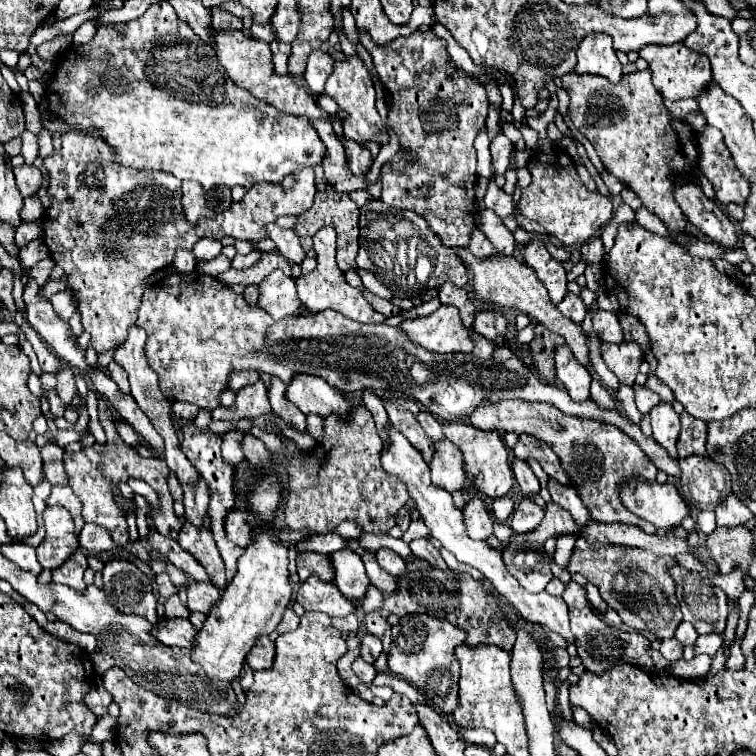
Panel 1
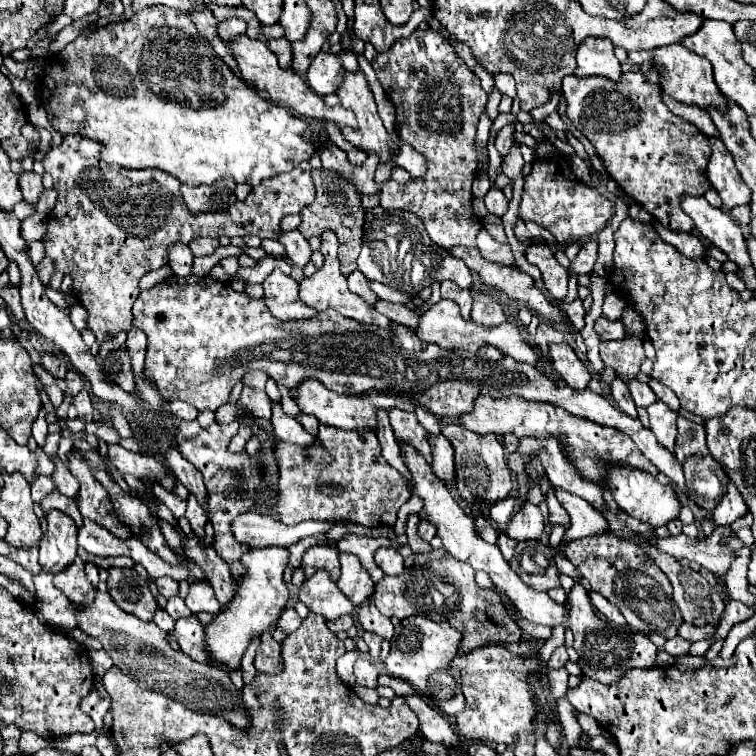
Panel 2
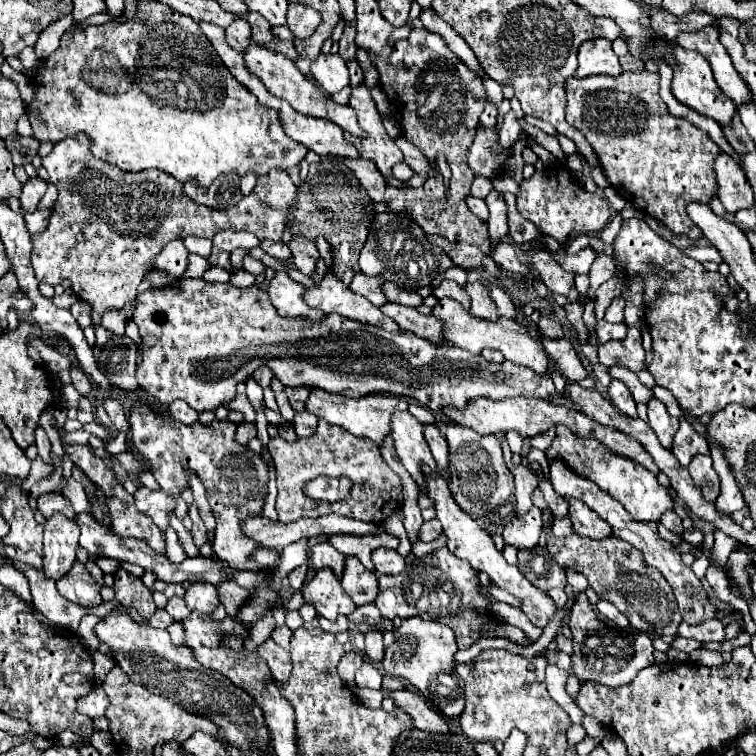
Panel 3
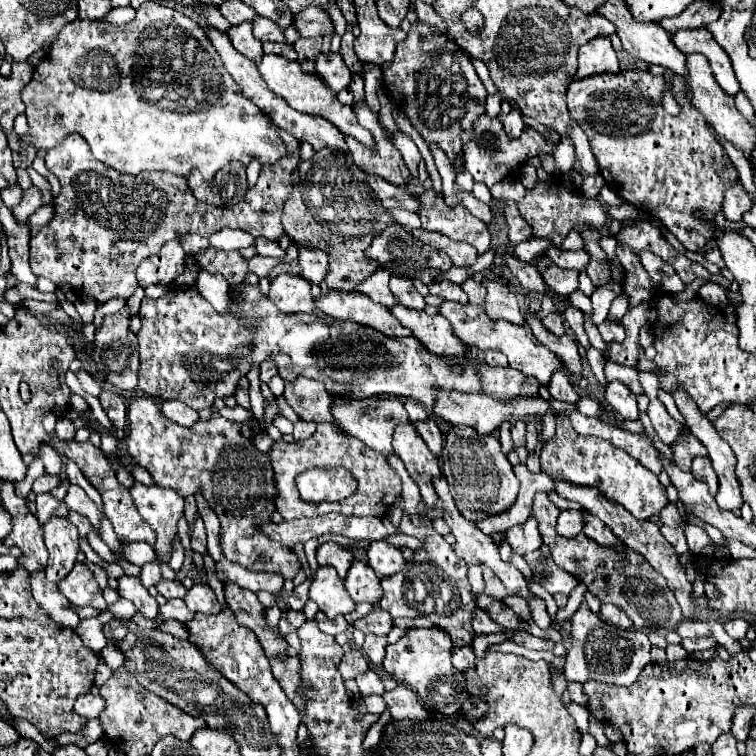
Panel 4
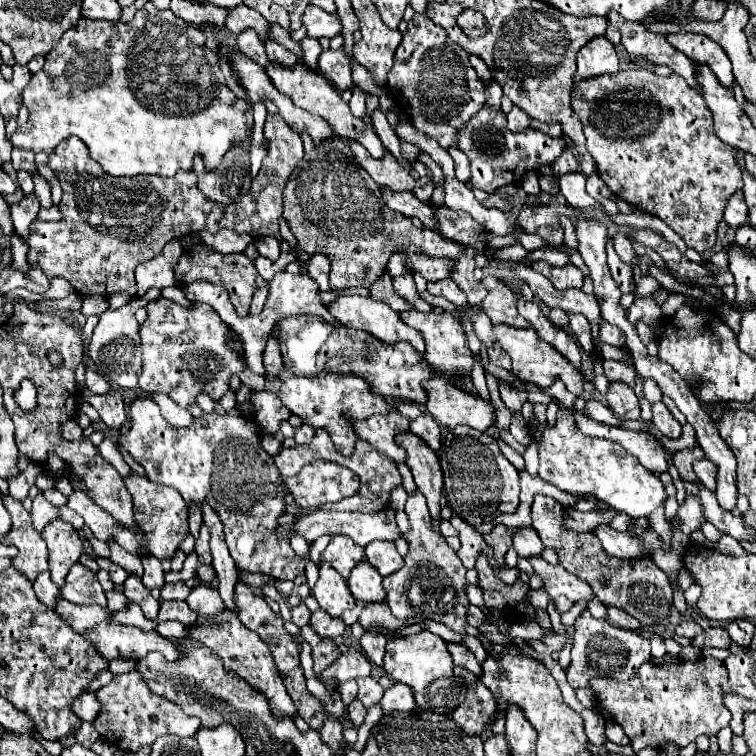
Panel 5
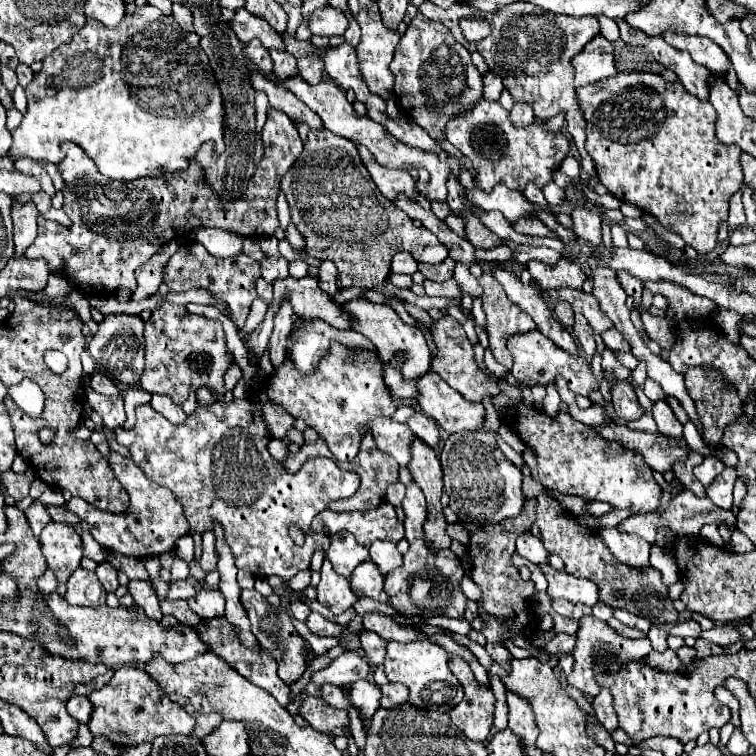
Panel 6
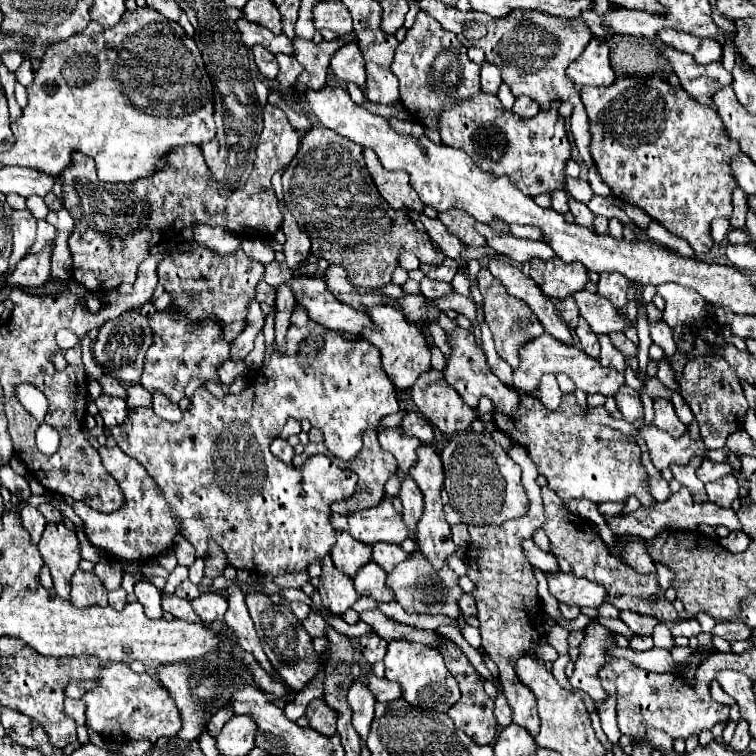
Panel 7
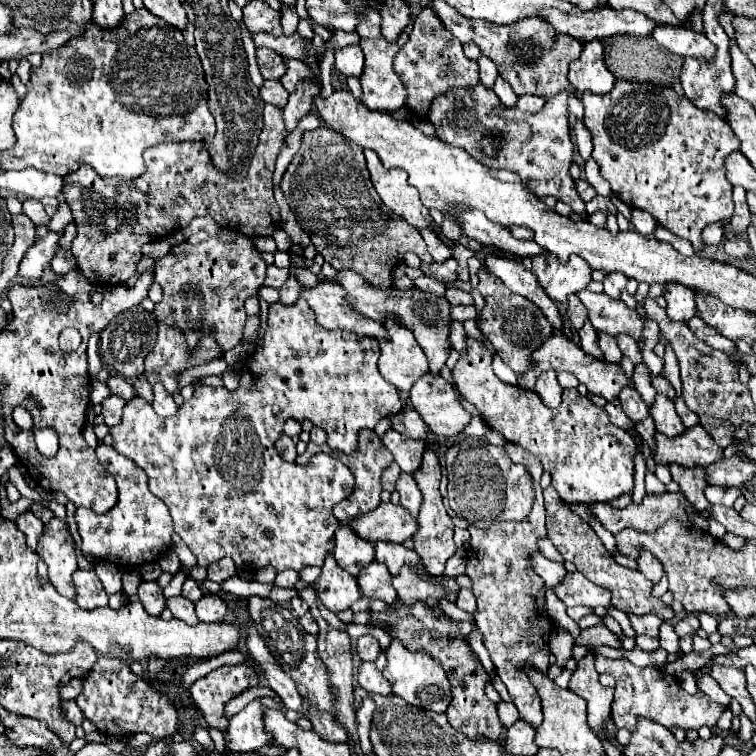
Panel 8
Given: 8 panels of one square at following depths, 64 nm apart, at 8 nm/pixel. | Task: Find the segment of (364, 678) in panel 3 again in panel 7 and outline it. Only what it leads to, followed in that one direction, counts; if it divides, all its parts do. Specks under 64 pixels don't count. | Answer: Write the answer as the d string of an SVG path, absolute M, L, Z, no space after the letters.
M354 682L348 690L348 704L354 712L354 718L352 718L352 724L356 728L356 732L360 734L362 740L366 740L368 736L368 730L370 730L370 722L372 722L372 716L374 716L374 704L376 704L376 696L372 694L372 690L362 684L362 682Z

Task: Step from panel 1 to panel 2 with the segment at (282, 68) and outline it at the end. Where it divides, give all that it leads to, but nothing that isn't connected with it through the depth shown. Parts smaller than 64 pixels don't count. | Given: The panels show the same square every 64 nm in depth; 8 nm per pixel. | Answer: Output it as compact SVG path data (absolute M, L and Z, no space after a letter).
M284 38L268 40L268 48L270 48L272 52L276 52L280 68L288 68L288 66L290 66L290 58L292 58L292 44L290 44L288 40L284 40Z

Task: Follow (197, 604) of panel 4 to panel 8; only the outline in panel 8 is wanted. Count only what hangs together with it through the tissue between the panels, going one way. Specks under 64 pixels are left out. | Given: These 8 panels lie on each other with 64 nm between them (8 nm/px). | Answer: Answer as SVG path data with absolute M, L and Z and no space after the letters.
M204 594L196 602L196 616L202 622L222 622L228 606L218 594Z

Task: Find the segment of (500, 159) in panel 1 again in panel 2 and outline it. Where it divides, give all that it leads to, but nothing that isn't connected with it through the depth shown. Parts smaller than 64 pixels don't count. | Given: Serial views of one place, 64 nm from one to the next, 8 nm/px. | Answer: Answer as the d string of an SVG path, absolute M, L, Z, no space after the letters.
M510 124L510 126L504 126L504 128L498 132L496 140L494 140L494 146L496 146L496 150L500 152L500 156L502 156L502 158L504 158L504 156L508 154L508 150L514 146L512 132L514 132L514 124Z

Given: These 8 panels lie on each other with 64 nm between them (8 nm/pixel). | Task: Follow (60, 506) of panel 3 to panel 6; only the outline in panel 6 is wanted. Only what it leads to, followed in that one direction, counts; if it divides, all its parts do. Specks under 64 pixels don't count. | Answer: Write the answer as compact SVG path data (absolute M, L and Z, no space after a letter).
M34 500L34 502L30 504L30 508L24 510L24 514L26 514L26 518L28 518L30 526L32 526L34 536L40 536L42 528L44 528L48 522L52 522L52 518L50 518L50 514L48 514L48 506L42 504L40 500Z

